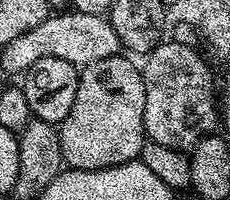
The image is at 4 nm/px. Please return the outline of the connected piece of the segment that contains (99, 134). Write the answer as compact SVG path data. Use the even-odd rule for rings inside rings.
M119 53L112 57L104 57L100 61L92 61L81 68L78 77L78 88L76 89L76 101L72 101L72 109L68 113L68 117L64 117L64 121L57 128L59 137L59 145L62 150L62 162L67 168L76 171L95 171L96 169L108 169L116 165L124 165L125 163L135 162L139 158L138 155L142 151L142 146L147 146L148 140L146 138L146 130L144 129L144 81L142 80L142 73L139 64L133 58L127 57L125 54Z

